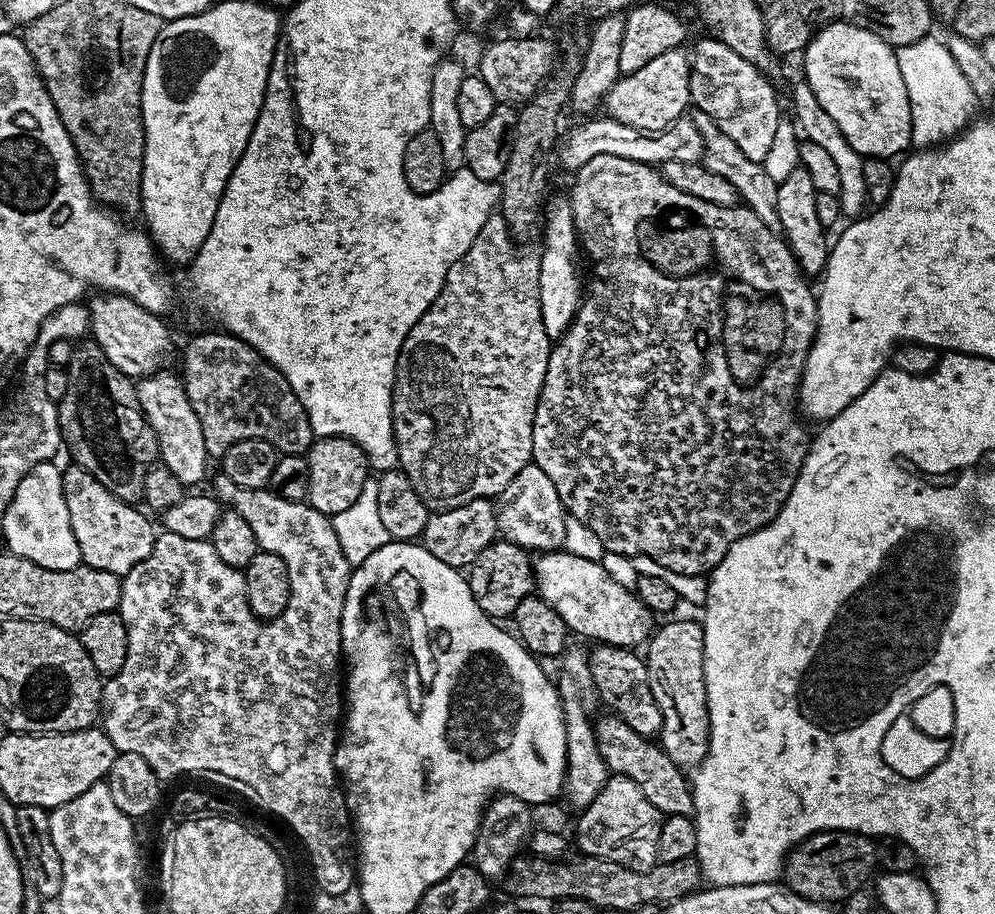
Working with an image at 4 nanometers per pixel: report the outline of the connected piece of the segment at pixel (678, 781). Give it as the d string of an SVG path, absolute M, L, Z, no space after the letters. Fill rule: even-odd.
M611 714L602 716L595 721L596 741L609 773L630 778L630 782L634 782L634 786L638 786L638 790L642 790L642 794L646 794L646 798L650 798L650 806L654 806L664 816L692 816L696 807L692 801L692 789L685 769L677 766L664 753L664 749L660 747L655 739L638 734L638 730L630 730L630 726L626 726L626 722L622 722L622 718Z

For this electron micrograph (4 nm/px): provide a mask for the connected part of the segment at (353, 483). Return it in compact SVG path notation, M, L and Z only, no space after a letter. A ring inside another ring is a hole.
M321 436L313 439L312 447L307 449L308 458L308 499L314 510L326 517L342 514L362 494L362 486L370 479L368 455L352 440L345 436Z

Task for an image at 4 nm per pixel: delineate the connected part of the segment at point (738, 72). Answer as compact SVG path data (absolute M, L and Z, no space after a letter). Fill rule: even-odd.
M708 39L712 40L698 41L696 49L690 52L692 104L699 111L710 114L718 130L722 130L722 134L726 134L726 138L730 138L734 146L746 154L746 158L763 164L770 145L774 143L778 122L782 119L776 92L768 81L769 77L746 62L746 58L734 54L734 50L720 39Z

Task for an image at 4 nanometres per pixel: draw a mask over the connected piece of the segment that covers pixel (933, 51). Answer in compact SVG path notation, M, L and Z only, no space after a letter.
M929 34L910 46L896 49L898 70L902 70L902 82L906 82L906 94L910 98L912 144L920 150L935 148L959 136L977 115L978 107L974 90L970 90L970 82L966 82L954 58L950 58L950 50L934 37Z

